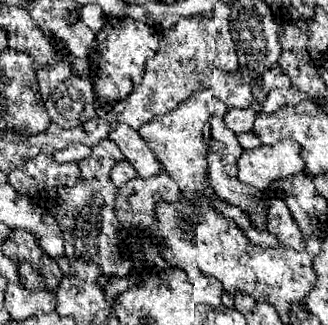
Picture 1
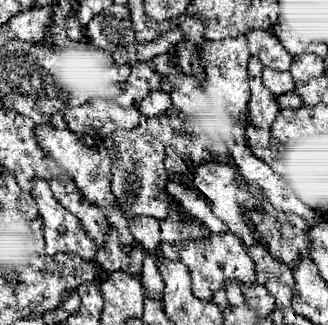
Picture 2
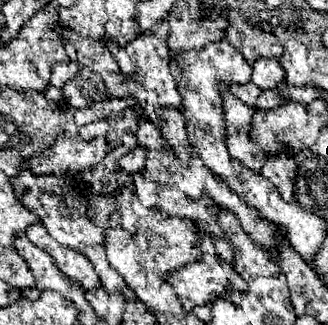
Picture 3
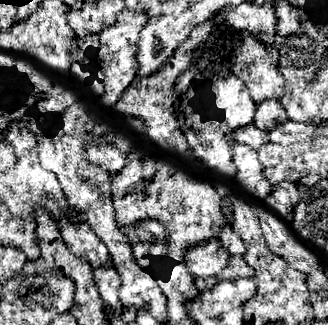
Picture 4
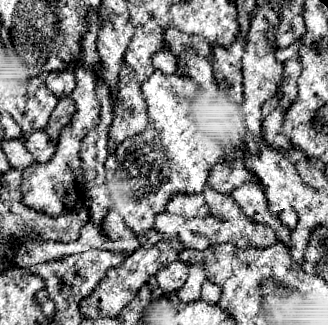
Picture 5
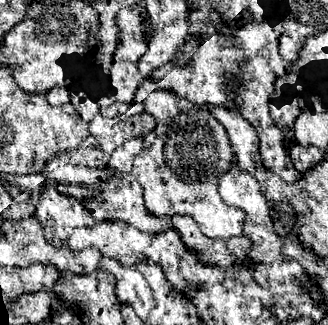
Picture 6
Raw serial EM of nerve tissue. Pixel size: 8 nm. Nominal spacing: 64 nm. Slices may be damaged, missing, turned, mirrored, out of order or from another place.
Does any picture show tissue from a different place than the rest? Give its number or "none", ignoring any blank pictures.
none

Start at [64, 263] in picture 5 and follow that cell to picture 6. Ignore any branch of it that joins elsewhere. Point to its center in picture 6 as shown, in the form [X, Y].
[168, 9]

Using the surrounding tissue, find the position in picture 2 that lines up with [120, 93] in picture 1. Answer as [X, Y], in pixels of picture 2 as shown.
[165, 19]

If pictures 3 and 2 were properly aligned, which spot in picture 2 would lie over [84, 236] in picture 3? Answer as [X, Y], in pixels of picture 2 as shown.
[107, 201]

